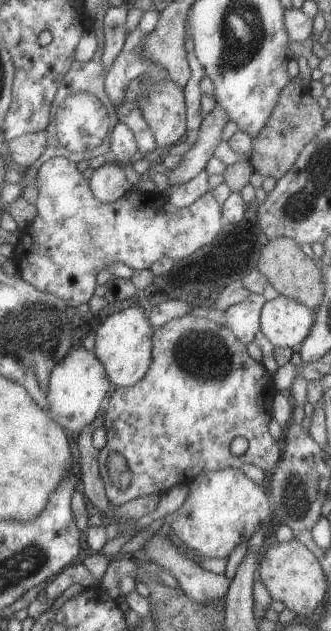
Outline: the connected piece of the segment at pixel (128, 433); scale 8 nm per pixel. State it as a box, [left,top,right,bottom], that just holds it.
[99,314,282,506]

